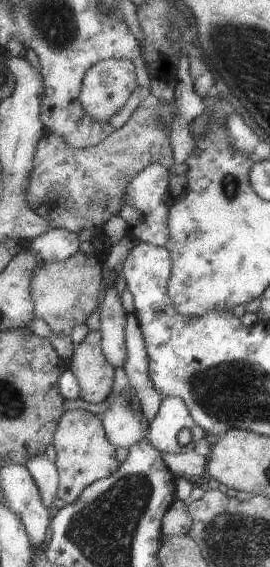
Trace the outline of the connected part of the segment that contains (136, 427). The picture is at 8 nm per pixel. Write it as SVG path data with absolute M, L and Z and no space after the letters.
M126 387L113 398L108 391L106 409L100 415L106 439L113 447L128 449L134 443L146 438L148 421L140 411L140 405L134 405L133 390Z

